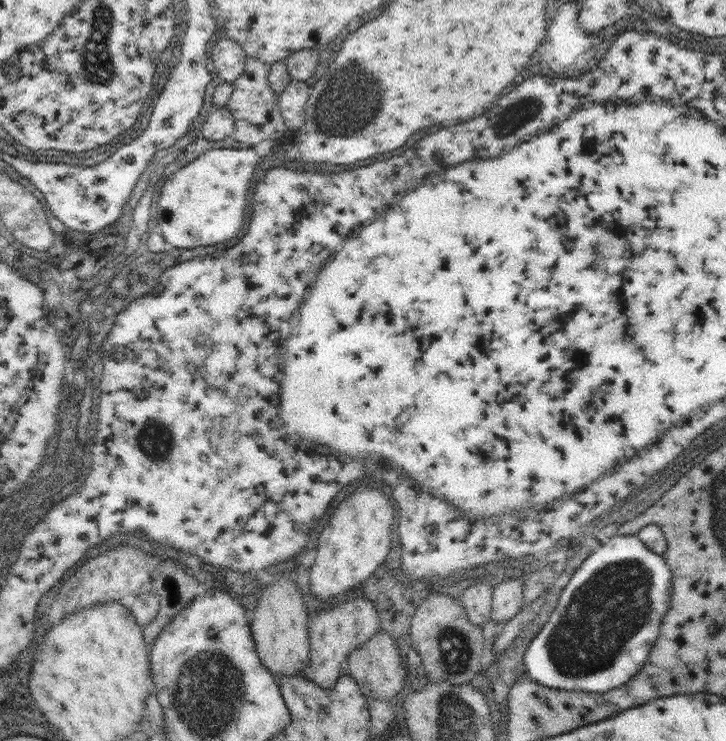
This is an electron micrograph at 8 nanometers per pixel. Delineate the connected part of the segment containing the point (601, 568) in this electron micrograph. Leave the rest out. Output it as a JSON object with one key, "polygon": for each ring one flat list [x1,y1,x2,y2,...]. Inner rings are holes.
{"polygon":[[611,536,601,550,591,552,561,590,559,602,539,634,529,644,523,660,527,674,549,688,607,692,627,684,647,662,649,650,659,636,659,624,671,602,671,572,663,556,653,554,637,536]]}

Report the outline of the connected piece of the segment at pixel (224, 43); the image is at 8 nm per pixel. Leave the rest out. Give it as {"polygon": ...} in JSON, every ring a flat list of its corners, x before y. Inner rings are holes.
{"polygon":[[221,38,211,48,211,64,215,66,215,72,217,72,215,76,219,78,219,82,225,82,225,84,235,82,239,74,243,74,245,60,247,60,245,50,229,38]]}

